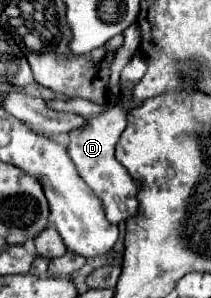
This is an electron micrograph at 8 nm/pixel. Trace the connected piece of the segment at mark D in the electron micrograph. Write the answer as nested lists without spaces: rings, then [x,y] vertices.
[[[111,106],[107,112],[95,114],[87,118],[87,128],[69,132],[69,156],[73,164],[77,166],[79,176],[85,180],[85,184],[95,192],[95,196],[103,202],[105,214],[111,222],[119,224],[125,222],[127,218],[135,216],[137,212],[137,184],[131,180],[127,170],[115,160],[115,144],[125,130],[125,118],[127,114],[119,106]]]

